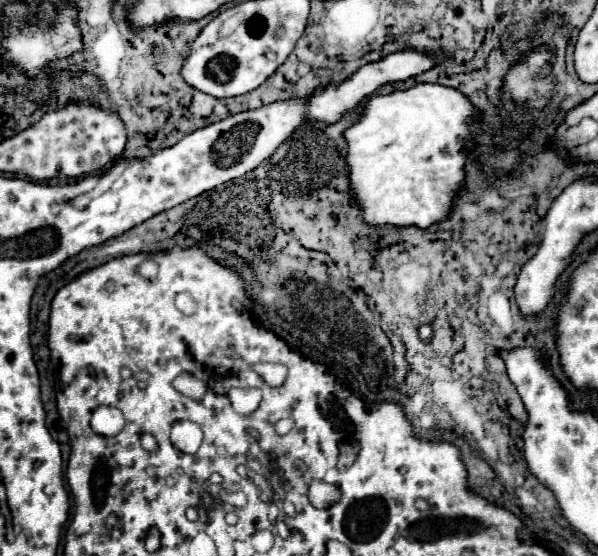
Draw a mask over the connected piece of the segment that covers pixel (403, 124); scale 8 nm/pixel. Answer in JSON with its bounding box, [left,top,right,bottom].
[344,84,476,228]

